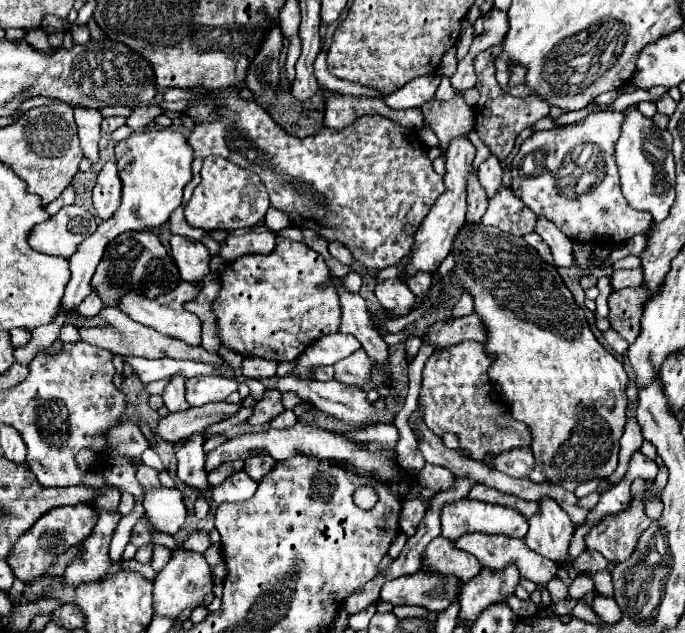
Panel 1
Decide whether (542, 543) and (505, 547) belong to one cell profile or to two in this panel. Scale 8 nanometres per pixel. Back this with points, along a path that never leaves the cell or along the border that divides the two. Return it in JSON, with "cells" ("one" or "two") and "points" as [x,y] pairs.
{"cells":"two","points":[[524,539],[528,548],[531,548],[544,558],[558,562],[560,565]]}

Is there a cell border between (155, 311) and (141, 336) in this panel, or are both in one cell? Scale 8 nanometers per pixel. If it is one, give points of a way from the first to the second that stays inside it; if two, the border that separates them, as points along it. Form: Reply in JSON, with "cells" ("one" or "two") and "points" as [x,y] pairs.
{"cells":"two","points":[[119,308],[124,314],[130,316],[132,320],[153,328],[164,336],[182,341],[191,347],[202,345]]}

